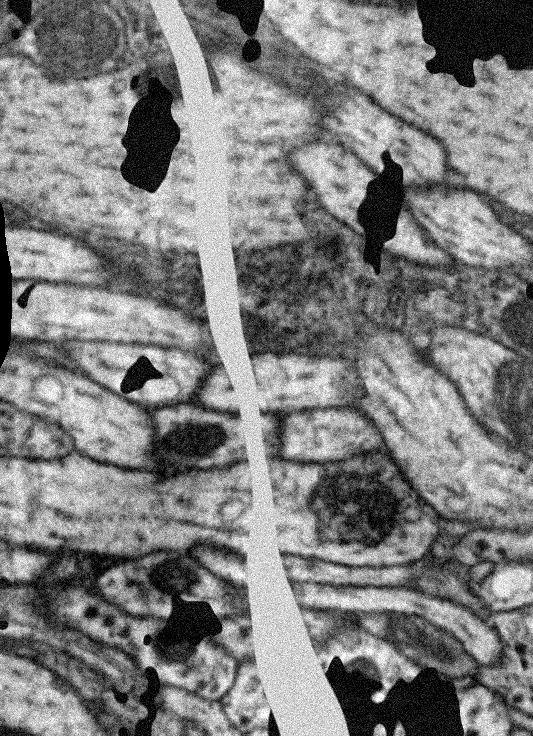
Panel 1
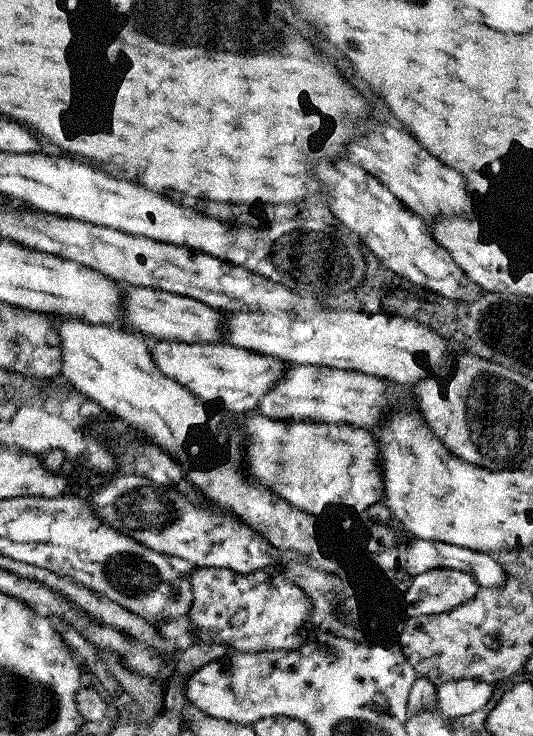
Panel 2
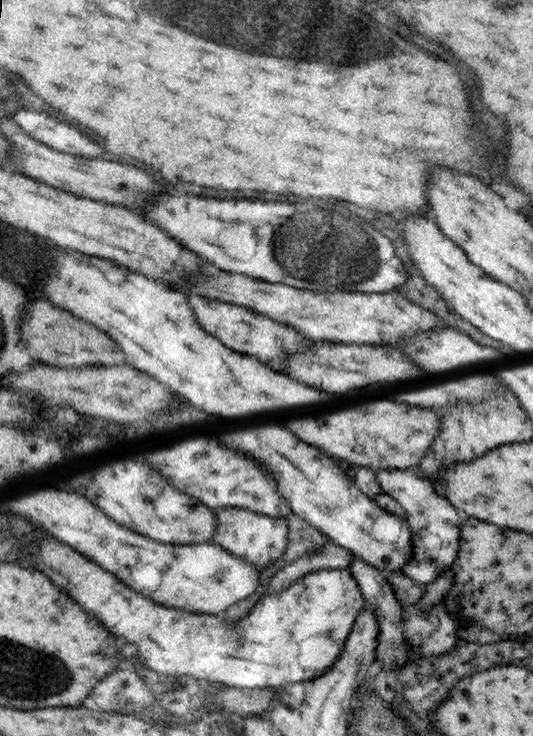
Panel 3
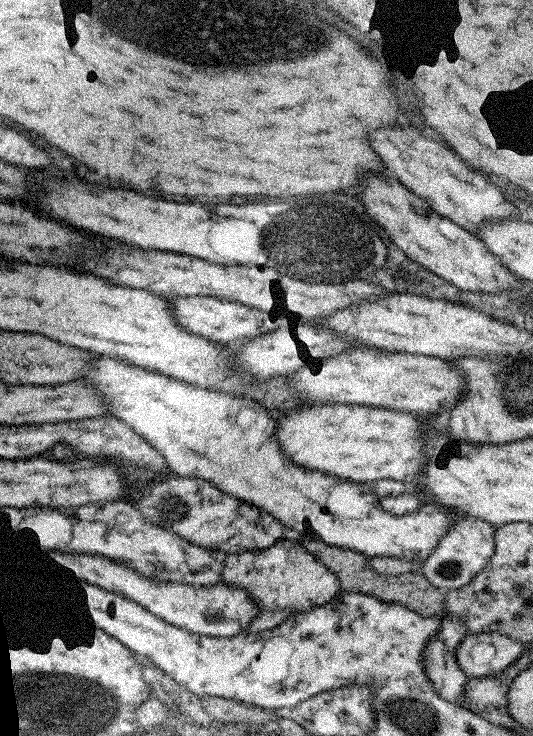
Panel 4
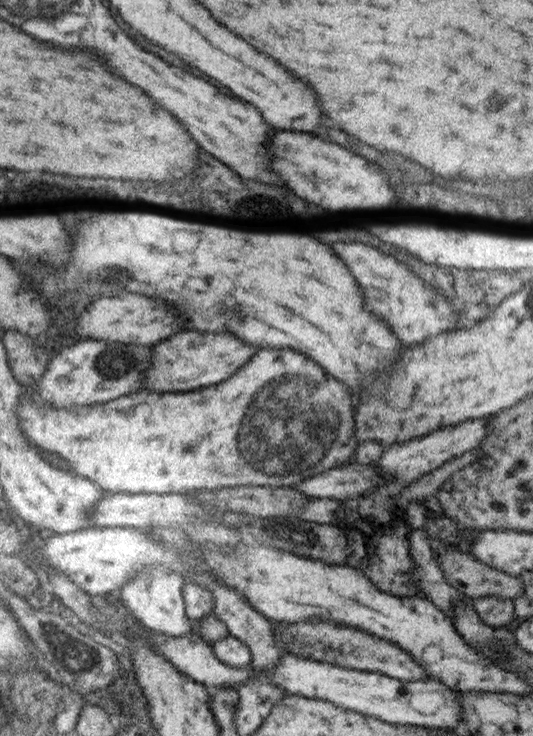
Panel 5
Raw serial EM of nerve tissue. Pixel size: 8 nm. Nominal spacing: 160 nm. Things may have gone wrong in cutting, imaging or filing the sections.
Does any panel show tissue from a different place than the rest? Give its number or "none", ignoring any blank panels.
none

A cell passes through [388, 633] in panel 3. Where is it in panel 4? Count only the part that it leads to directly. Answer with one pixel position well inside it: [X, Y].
[448, 678]

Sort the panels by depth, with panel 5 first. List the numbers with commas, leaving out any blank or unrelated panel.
5, 1, 2, 4, 3

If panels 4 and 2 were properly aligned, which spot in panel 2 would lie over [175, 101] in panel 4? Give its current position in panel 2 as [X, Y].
[210, 103]

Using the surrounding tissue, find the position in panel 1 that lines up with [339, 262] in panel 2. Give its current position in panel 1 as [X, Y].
[367, 273]

